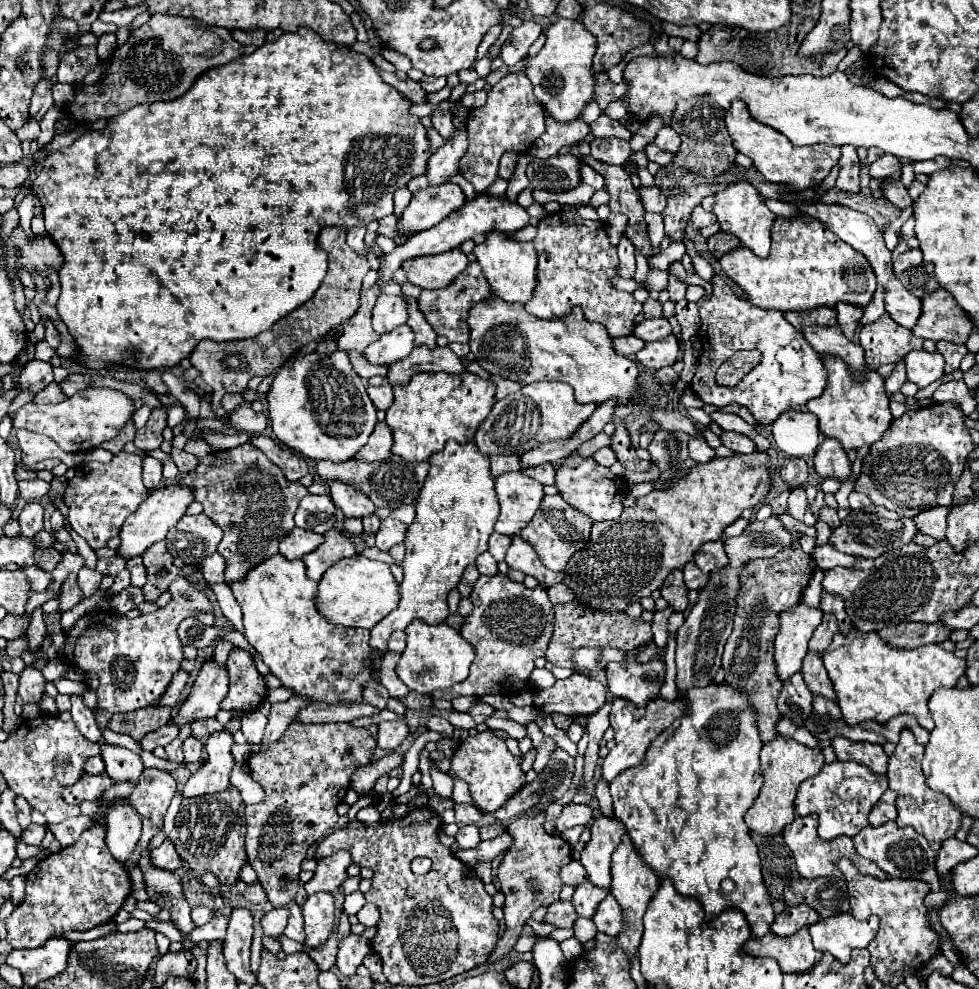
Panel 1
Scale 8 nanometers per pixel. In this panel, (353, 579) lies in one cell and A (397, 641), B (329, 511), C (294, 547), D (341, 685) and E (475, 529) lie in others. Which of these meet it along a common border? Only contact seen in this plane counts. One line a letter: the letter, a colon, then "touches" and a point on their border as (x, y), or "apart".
A: apart
B: apart
C: apart
D: touches (330, 620)
E: touches (392, 610)

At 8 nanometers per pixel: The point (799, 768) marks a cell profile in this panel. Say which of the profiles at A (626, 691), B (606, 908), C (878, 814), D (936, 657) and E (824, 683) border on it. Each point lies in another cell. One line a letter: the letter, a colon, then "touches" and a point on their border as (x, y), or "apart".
A: apart
B: apart
C: apart
D: apart
E: apart

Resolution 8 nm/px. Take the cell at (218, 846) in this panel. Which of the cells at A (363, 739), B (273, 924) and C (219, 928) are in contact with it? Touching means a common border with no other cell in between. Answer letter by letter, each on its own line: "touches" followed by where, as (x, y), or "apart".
A: touches (245, 833)
B: apart
C: apart

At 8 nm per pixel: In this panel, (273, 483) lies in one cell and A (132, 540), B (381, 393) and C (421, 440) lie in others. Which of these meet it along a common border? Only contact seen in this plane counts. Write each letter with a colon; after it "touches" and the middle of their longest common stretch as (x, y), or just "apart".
A: touches (187, 487)
B: apart
C: apart

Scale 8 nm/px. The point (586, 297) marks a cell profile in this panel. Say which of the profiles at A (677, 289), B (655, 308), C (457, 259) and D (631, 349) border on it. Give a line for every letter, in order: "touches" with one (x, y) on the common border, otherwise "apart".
A: apart
B: touches (639, 313)
C: apart
D: touches (622, 336)

